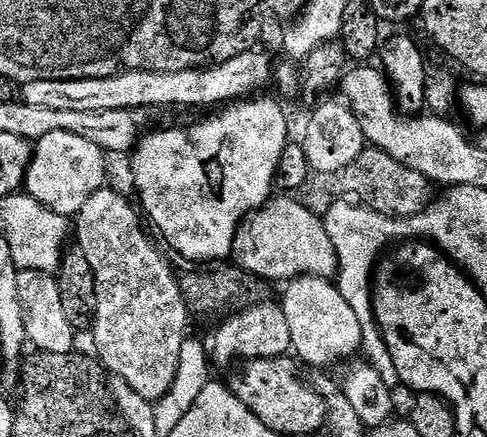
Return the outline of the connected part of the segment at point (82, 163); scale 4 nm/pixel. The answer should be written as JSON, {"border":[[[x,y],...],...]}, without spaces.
{"border":[[[52,131],[52,135],[44,135],[33,146],[25,192],[61,217],[73,218],[94,192],[107,184],[106,160],[107,154],[96,143],[80,139],[80,135],[68,135],[68,131]]]}

